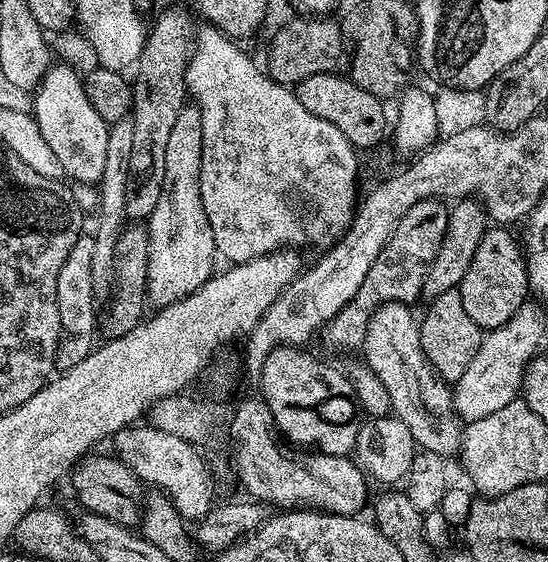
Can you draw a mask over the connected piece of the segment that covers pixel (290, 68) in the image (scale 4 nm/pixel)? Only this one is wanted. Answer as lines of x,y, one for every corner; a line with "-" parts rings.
297,17
285,23
277,31
273,44
269,47
269,67
267,74
276,83
296,85
302,79
315,77
315,73
333,73
341,63
341,54
346,54
347,43
343,31
329,17

